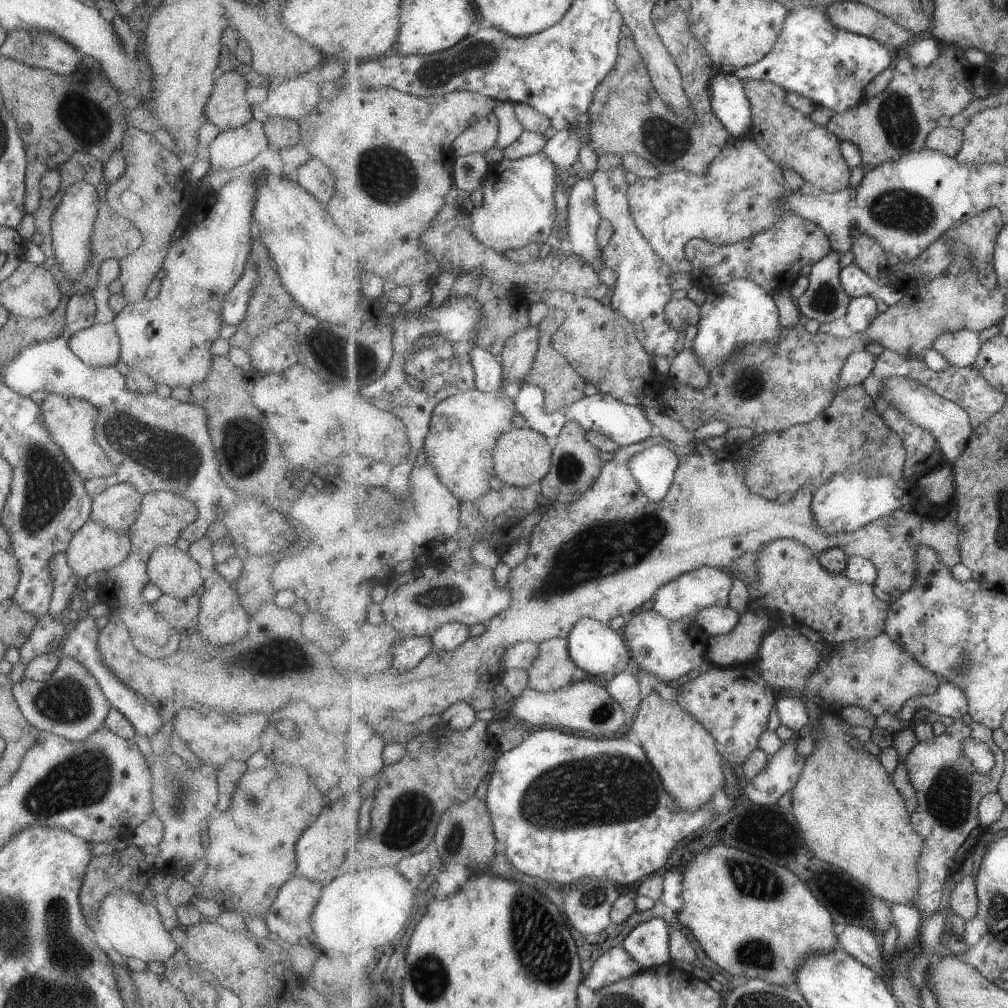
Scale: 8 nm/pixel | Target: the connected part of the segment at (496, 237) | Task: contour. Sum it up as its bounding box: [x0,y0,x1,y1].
[473,151,559,258]

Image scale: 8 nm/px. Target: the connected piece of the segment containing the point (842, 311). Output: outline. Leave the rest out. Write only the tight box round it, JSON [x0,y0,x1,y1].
[795,250,852,324]

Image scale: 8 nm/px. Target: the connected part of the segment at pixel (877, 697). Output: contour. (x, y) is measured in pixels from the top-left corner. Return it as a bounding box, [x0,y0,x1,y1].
[804,633,942,717]

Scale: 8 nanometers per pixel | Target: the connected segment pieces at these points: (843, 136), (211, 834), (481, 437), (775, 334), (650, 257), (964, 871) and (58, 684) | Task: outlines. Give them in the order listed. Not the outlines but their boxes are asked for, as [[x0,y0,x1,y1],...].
[[827,45,997,173],[193,763,341,919],[424,388,517,502],[690,279,781,374],[592,167,687,360],[947,856,979,922],[12,656,110,740]]

